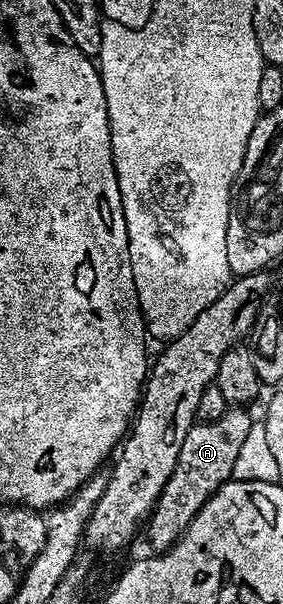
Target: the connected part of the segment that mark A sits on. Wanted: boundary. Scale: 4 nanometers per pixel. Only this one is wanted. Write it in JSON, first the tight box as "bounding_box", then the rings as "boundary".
{"bounding_box":[147,406,255,552],"boundary":[[[230,406],[229,410],[223,413],[223,417],[215,421],[194,422],[187,437],[183,437],[183,449],[179,449],[175,473],[167,477],[167,485],[163,485],[163,493],[159,493],[157,503],[147,520],[149,543],[154,552],[168,551],[187,529],[187,525],[191,525],[205,502],[233,478],[239,449],[243,446],[247,433],[251,433],[255,422],[254,416],[249,416],[245,411],[248,410],[244,406]]]}

